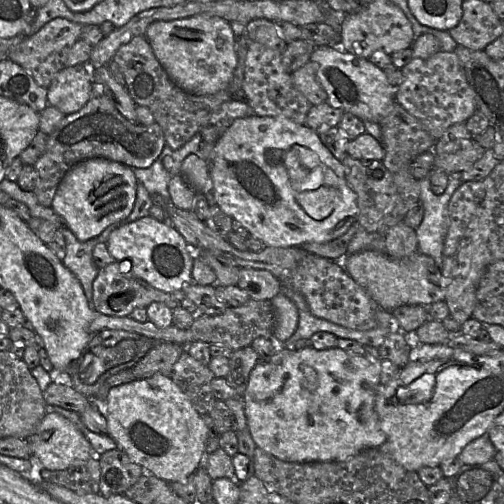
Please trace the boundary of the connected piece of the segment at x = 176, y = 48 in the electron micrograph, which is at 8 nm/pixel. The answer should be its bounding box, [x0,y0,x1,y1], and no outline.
[145,15,238,95]

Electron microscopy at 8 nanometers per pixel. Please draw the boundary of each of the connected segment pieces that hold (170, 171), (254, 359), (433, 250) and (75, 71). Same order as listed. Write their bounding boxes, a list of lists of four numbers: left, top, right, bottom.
[[117,134,201,224],[226,347,261,398],[415,173,462,269],[47,63,91,115]]

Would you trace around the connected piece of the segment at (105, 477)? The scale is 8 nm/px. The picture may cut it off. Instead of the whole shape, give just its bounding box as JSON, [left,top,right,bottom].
[97,448,146,496]

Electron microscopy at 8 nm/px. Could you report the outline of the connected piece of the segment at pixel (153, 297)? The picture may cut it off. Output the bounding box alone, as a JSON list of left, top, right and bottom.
[91,261,180,317]

